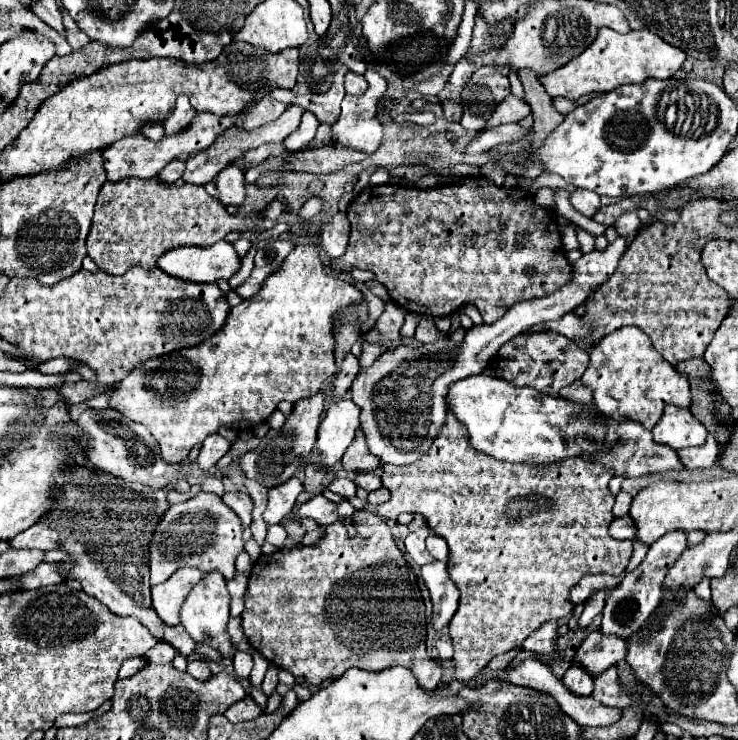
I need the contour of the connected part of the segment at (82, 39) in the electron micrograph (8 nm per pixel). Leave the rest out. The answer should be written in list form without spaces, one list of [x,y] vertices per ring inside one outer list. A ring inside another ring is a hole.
[[[59,3],[61,7],[61,15],[63,15],[63,25],[65,25],[65,39],[69,41],[69,45],[77,51],[79,47],[83,47],[89,39],[87,35],[83,35],[83,31],[79,31],[77,23],[71,19],[71,15],[67,15],[67,11],[63,9],[63,3]]]

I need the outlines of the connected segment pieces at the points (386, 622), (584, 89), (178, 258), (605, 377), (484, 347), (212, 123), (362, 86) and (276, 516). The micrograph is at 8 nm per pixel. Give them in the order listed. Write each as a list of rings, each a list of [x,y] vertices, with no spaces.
[[[357,511],[353,515],[353,521],[357,523],[357,539],[349,539],[347,537],[347,531],[341,523],[333,523],[327,527],[327,535],[323,537],[321,543],[313,545],[313,547],[295,547],[291,551],[275,551],[271,555],[261,555],[253,569],[251,569],[251,577],[249,577],[249,587],[243,595],[243,601],[245,601],[245,609],[241,613],[241,627],[243,627],[243,633],[245,637],[249,639],[251,647],[257,649],[269,663],[281,667],[281,669],[287,669],[291,671],[295,677],[303,675],[305,681],[309,685],[321,685],[323,681],[327,679],[339,679],[347,669],[351,667],[357,667],[357,669],[367,669],[367,671],[385,671],[387,667],[407,667],[417,683],[423,687],[423,689],[435,689],[439,683],[441,683],[441,677],[443,677],[443,667],[425,655],[425,605],[423,601],[417,597],[417,591],[415,591],[415,573],[411,571],[411,567],[407,565],[403,553],[397,549],[397,545],[393,543],[393,535],[387,527],[387,523],[383,521],[383,517],[379,515],[373,515],[373,513],[367,513],[367,511]]]
[[[599,29],[597,39],[571,63],[541,75],[539,81],[543,83],[545,91],[551,97],[567,97],[577,101],[587,93],[607,93],[625,83],[643,83],[647,77],[655,79],[669,79],[685,61],[685,53],[673,45],[667,45],[659,35],[641,29],[629,31],[625,35],[613,29]]]
[[[219,241],[211,247],[177,247],[165,251],[157,259],[157,267],[165,273],[193,281],[193,283],[215,283],[229,279],[241,265],[233,245]]]
[[[623,327],[605,335],[597,345],[589,347],[589,367],[581,381],[593,389],[593,403],[605,415],[615,419],[633,419],[651,429],[667,403],[689,407],[689,381],[667,363],[651,345],[651,339],[639,327]]]
[[[619,237],[617,241],[609,243],[605,251],[593,251],[589,255],[583,255],[573,265],[575,275],[571,283],[567,283],[553,295],[515,303],[507,311],[507,315],[503,315],[491,325],[483,323],[467,329],[461,343],[455,343],[451,337],[445,335],[421,347],[399,345],[397,349],[383,353],[369,369],[361,369],[351,385],[351,393],[355,405],[361,407],[361,429],[367,437],[369,451],[381,463],[391,465],[409,465],[421,459],[421,455],[435,441],[435,435],[439,435],[439,427],[443,427],[445,423],[445,395],[449,383],[483,373],[493,355],[499,351],[499,347],[515,335],[527,331],[527,327],[559,319],[561,315],[579,307],[587,299],[589,291],[593,287],[603,285],[617,269],[617,263],[625,249],[627,243],[623,237]]]
[[[197,113],[193,117],[193,121],[189,123],[189,127],[185,127],[183,131],[175,133],[175,135],[165,135],[159,143],[147,139],[145,135],[131,135],[131,137],[123,137],[119,141],[115,141],[115,145],[107,147],[107,151],[103,151],[103,161],[105,161],[105,171],[107,171],[107,179],[109,181],[121,181],[125,177],[139,177],[139,179],[147,179],[147,177],[155,177],[169,161],[173,161],[175,157],[181,155],[193,155],[195,151],[203,151],[207,149],[219,133],[223,133],[225,129],[233,127],[237,123],[239,115],[207,115],[207,113]]]
[[[349,71],[349,73],[345,75],[345,91],[347,91],[349,95],[359,95],[359,93],[363,93],[365,89],[367,89],[367,81],[365,81],[363,75],[357,75],[357,73],[353,73],[353,71]]]
[[[289,479],[287,483],[269,489],[269,503],[263,513],[263,519],[267,527],[281,523],[283,517],[287,517],[295,505],[297,495],[303,491],[303,483],[299,479]]]

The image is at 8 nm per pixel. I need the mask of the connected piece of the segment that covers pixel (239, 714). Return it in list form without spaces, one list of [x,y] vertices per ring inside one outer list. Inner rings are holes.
[[[247,695],[245,699],[241,699],[239,703],[231,705],[227,711],[225,711],[225,717],[231,721],[231,723],[241,723],[241,721],[253,721],[261,715],[263,711],[259,709],[259,705],[251,699],[251,695]]]

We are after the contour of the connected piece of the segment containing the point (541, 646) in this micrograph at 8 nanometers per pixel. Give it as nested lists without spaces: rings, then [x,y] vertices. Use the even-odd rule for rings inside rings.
[[[553,619],[551,623],[545,623],[543,627],[539,627],[539,631],[535,631],[535,635],[529,635],[523,641],[523,649],[535,651],[539,655],[551,655],[555,651],[555,639],[557,639],[557,621]]]

